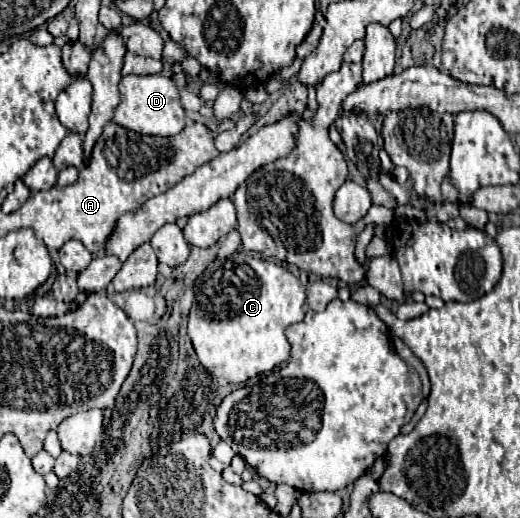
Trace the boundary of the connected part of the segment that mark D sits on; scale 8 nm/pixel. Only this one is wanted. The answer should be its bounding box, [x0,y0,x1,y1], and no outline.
[115,74,187,136]

